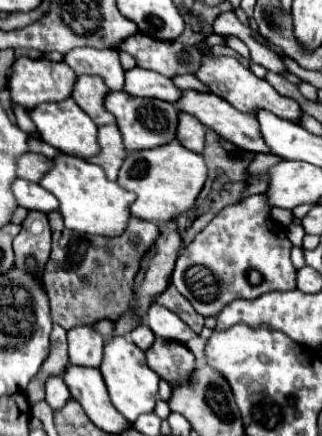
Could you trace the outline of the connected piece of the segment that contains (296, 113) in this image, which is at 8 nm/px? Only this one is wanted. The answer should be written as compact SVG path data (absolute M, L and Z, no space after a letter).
M205 55L203 67L199 69L197 79L203 81L215 95L219 95L227 103L231 103L241 113L257 113L257 111L265 109L265 111L271 111L273 115L277 115L277 117L281 117L285 121L291 121L291 123L301 121L301 107L297 105L297 101L279 95L265 79L257 79L251 73L251 69L243 67L233 57L209 57L209 55Z

